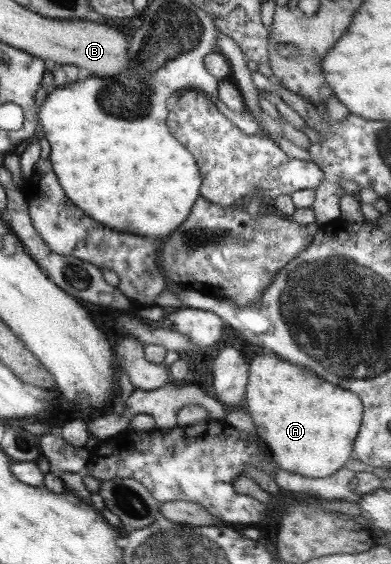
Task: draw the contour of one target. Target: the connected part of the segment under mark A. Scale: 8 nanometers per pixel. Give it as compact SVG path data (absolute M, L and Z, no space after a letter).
M272 352L247 357L248 377L243 399L243 408L253 419L259 439L271 453L271 459L285 471L308 478L333 475L343 468L352 455L352 445L362 418L362 403L354 393L343 391L323 379L317 383L317 375L305 367L289 365Z

